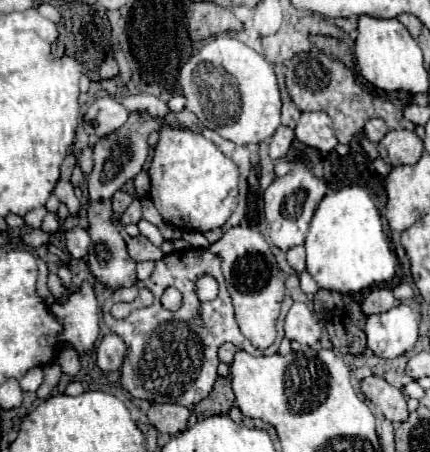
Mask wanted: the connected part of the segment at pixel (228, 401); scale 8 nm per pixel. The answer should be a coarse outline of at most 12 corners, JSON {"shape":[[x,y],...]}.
{"shape":[[218,377],[212,393],[196,405],[198,417],[228,413],[234,393],[228,377]]}

